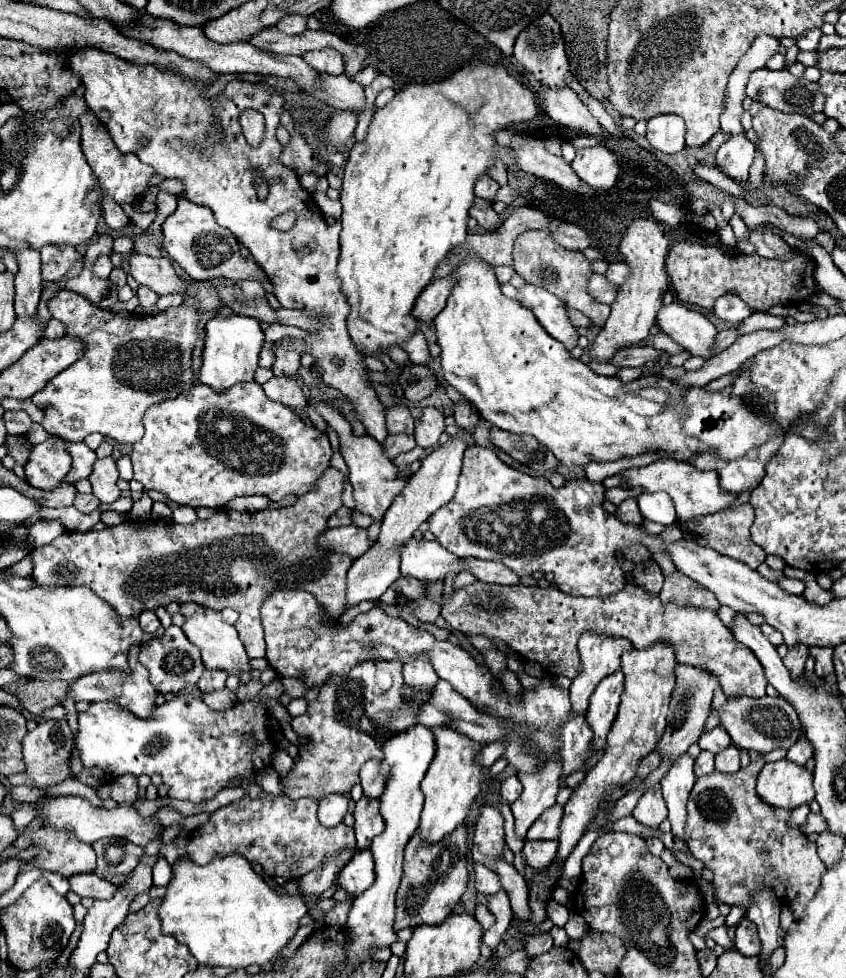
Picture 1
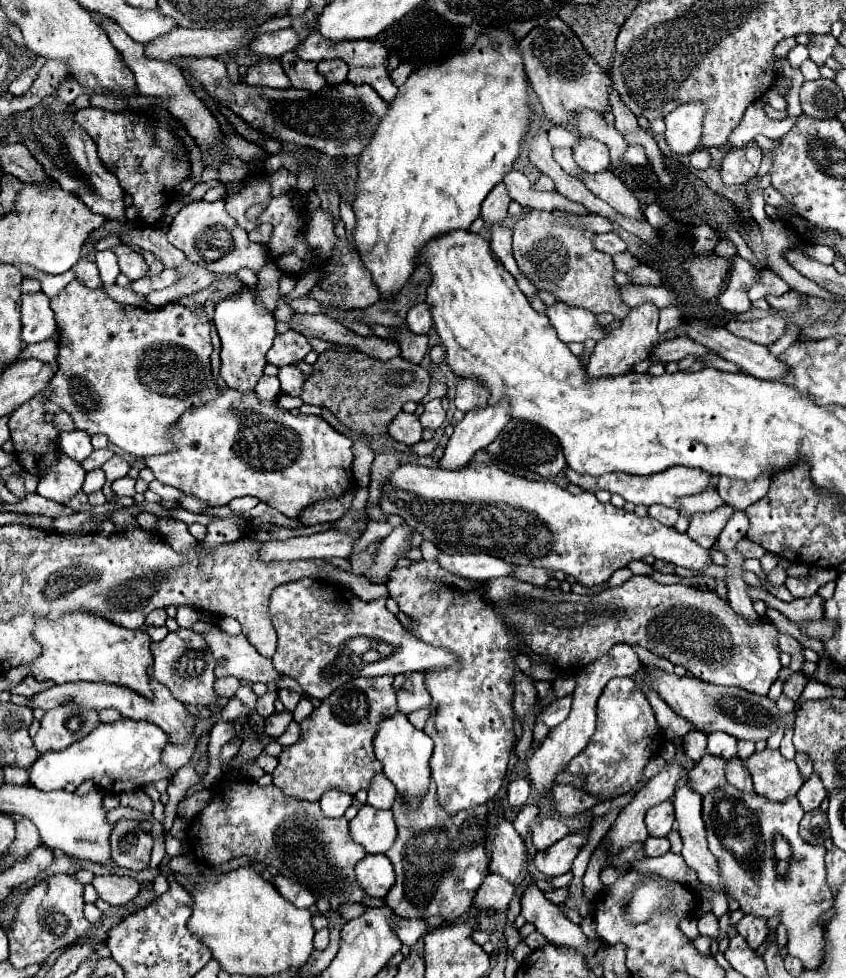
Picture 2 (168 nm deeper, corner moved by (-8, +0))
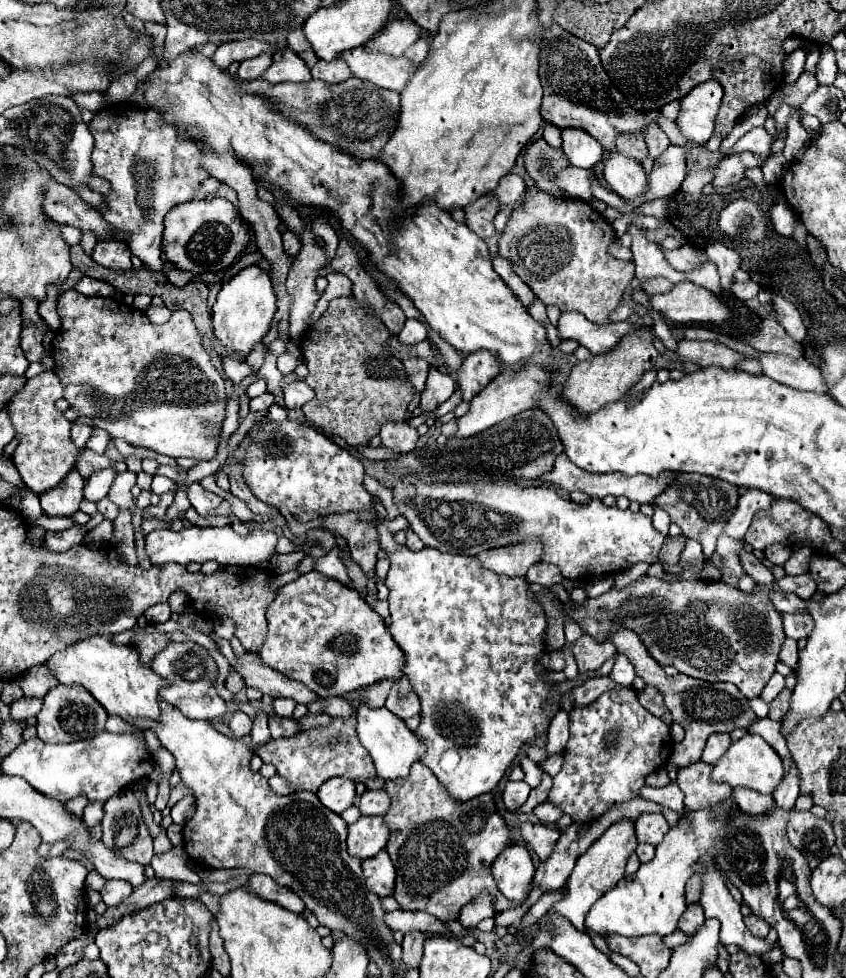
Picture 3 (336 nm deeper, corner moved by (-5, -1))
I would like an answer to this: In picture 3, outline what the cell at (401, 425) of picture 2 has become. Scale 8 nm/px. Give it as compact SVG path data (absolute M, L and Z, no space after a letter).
M390 421L382 425L380 437L382 437L384 447L390 447L402 453L410 453L416 447L418 431L408 421Z

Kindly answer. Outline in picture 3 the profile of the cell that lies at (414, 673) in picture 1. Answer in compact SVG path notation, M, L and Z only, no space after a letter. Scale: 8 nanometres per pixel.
M402 675L398 681L394 681L390 695L386 699L386 707L400 719L408 719L408 717L414 717L420 713L420 697L412 689L406 675Z

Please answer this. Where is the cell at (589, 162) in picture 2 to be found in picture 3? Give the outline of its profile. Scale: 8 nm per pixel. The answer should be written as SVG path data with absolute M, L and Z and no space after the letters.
M562 129L564 153L574 167L592 169L604 155L602 145L582 129Z

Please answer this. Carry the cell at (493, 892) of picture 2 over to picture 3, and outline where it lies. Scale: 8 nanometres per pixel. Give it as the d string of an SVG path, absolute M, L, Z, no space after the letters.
M480 893L474 897L470 903L466 903L460 911L458 921L464 927L476 927L482 919L486 917L496 917L496 907L494 907L494 897L490 893Z

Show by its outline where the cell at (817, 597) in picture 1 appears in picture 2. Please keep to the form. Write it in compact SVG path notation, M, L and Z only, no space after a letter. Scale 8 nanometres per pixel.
M749 586L749 596L753 600L763 600L767 606L779 610L783 616L787 616L793 624L797 624L799 628L805 624L805 622L811 622L811 620L819 620L823 616L823 598L821 596L811 596L811 598L799 598L791 604L775 598L771 592L765 592L765 590L759 590L759 588L753 588Z

